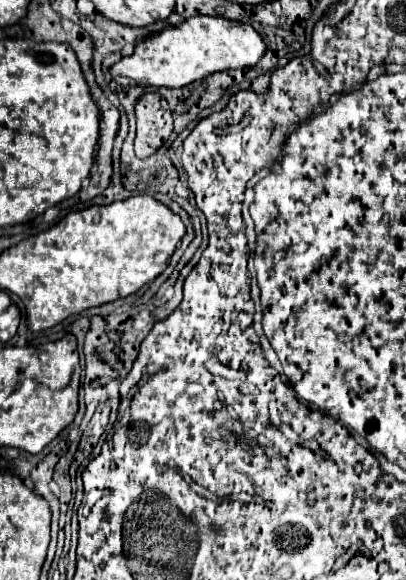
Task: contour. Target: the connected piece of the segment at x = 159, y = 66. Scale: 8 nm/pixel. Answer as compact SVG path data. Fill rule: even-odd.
M194 16L176 28L170 26L142 40L134 48L132 56L122 58L110 68L110 74L122 86L182 88L214 72L252 68L258 64L266 50L266 42L250 24L214 16Z

